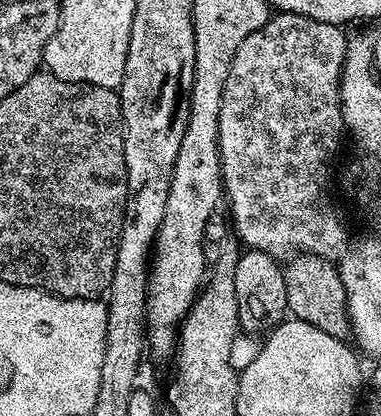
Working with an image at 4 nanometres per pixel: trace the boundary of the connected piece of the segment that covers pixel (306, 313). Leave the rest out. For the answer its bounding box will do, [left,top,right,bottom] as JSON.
[284,253,351,338]

